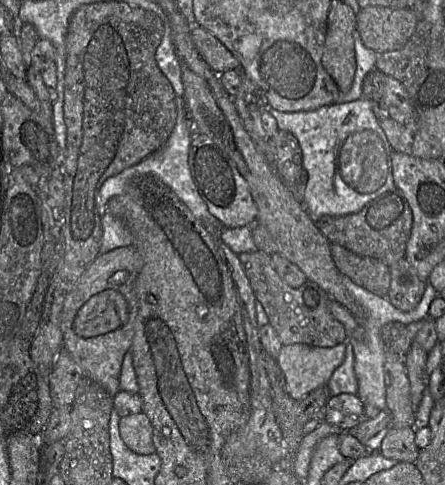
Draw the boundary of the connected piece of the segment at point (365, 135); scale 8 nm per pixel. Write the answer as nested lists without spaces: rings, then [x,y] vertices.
[[[369,98],[333,103],[312,111],[267,109],[276,119],[279,130],[292,133],[300,144],[303,167],[309,176],[303,204],[314,221],[323,215],[343,216],[359,212],[372,199],[395,187],[393,149]]]

